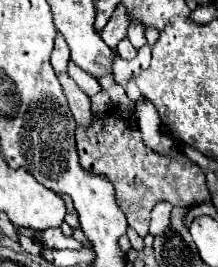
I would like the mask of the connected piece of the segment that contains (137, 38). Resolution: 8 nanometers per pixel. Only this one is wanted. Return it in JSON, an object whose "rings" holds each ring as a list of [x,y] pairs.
{"rings":[[[134,18],[134,20],[130,22],[128,38],[130,38],[130,42],[132,42],[132,46],[134,46],[134,48],[140,48],[140,46],[144,46],[144,44],[146,44],[144,30],[146,30],[146,26],[142,24],[142,20],[136,20],[136,18]]]}

